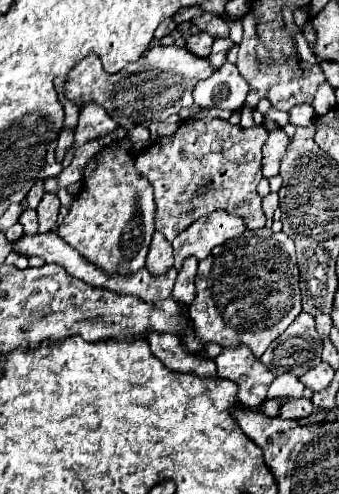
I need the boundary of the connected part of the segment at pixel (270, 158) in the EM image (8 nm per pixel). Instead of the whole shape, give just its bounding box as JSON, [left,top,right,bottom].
[262,121,290,177]

